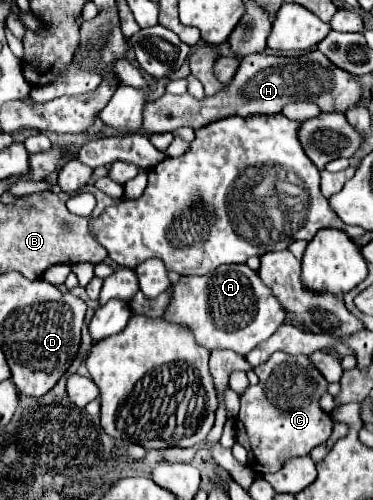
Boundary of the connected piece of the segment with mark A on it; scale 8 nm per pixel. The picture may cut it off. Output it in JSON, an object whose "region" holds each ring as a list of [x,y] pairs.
{"region":[[[221,265],[217,271],[203,277],[183,277],[171,285],[173,299],[165,313],[165,319],[189,327],[195,333],[197,343],[211,349],[231,349],[239,355],[247,355],[261,341],[269,339],[287,313],[279,307],[277,299],[269,295],[269,289],[261,285],[261,279],[247,265]]]}

